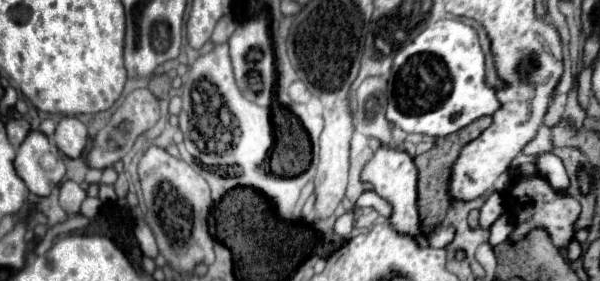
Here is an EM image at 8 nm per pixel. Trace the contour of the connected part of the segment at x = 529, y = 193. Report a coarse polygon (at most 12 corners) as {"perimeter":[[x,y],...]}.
{"perimeter":[[544,177],[504,193],[508,241],[544,229],[558,249],[576,233],[582,207]]}

